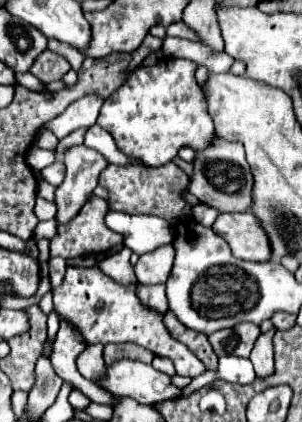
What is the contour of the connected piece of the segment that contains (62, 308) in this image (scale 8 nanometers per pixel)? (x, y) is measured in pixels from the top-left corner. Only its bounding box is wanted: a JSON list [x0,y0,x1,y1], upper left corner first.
[54,266,206,376]

